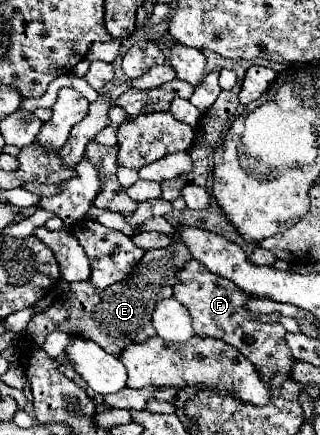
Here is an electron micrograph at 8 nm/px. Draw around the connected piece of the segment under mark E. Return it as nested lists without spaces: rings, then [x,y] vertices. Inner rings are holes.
[[[175,238],[169,248],[157,248],[157,250],[145,252],[141,262],[133,268],[133,272],[125,280],[121,280],[105,290],[97,290],[89,280],[73,282],[71,290],[61,294],[59,298],[55,298],[55,302],[49,310],[39,312],[31,318],[31,322],[27,326],[27,335],[32,338],[34,344],[41,346],[41,339],[44,339],[49,333],[65,332],[71,336],[91,338],[95,344],[105,348],[107,354],[119,356],[125,346],[147,342],[147,338],[157,334],[151,324],[153,306],[157,306],[157,302],[173,296],[173,286],[177,282],[177,274],[191,260],[193,260],[193,256],[189,254],[189,248],[185,246],[185,242]]]

